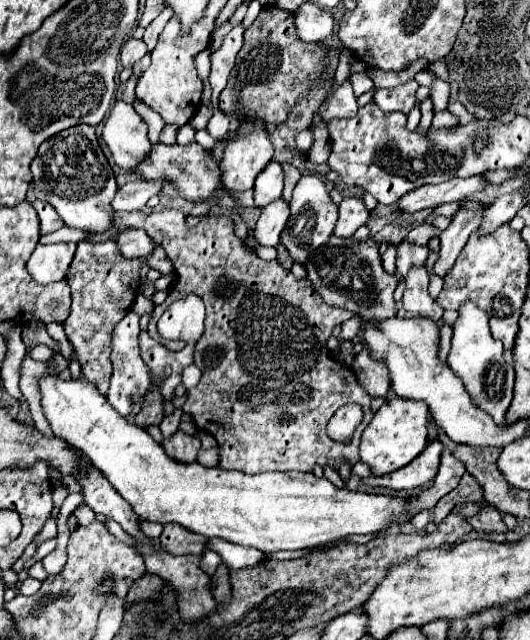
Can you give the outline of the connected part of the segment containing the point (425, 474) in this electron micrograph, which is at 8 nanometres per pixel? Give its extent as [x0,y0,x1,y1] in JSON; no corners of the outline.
[361,440,442,490]

